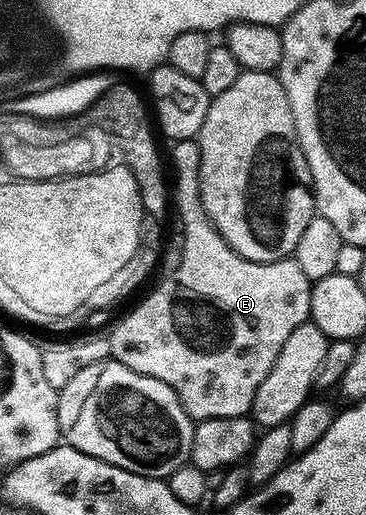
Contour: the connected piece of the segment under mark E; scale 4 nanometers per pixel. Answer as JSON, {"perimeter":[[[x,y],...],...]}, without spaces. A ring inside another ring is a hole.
{"perimeter":[[[197,139],[173,141],[172,148],[174,148],[175,176],[175,180],[174,176],[172,180],[172,204],[173,207],[174,204],[178,207],[178,216],[182,219],[180,231],[184,238],[184,250],[180,258],[180,266],[176,266],[174,272],[163,275],[161,277],[163,280],[138,305],[114,329],[109,329],[110,354],[113,359],[119,360],[124,366],[128,366],[128,370],[136,370],[136,374],[156,378],[167,384],[176,394],[176,398],[182,403],[191,420],[195,422],[208,418],[245,416],[252,406],[252,398],[256,398],[256,390],[260,390],[260,382],[264,382],[264,378],[268,378],[268,370],[272,370],[272,366],[280,354],[280,348],[284,346],[284,342],[288,342],[288,334],[292,334],[292,330],[296,330],[296,326],[310,320],[312,281],[306,277],[304,270],[300,270],[300,266],[292,258],[265,264],[264,262],[252,262],[248,258],[236,254],[236,250],[232,250],[232,246],[228,246],[228,242],[224,242],[222,235],[215,230],[214,224],[208,218],[200,200],[200,182],[198,181],[200,178],[200,150],[198,149]]]}

